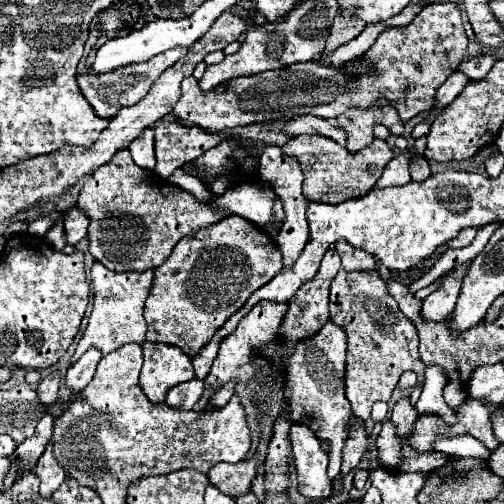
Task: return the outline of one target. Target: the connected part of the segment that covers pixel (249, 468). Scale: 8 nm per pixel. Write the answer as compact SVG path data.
M257 452L249 460L241 460L235 464L217 464L213 470L209 470L209 484L217 486L223 494L237 498L241 494L247 494L251 490L251 482L255 480L255 468L257 468Z

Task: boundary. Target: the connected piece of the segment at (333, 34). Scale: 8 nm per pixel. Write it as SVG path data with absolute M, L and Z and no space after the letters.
M337 14L335 20L333 20L333 26L331 26L331 32L329 32L329 38L327 38L327 48L325 52L331 52L335 50L337 46L353 40L355 36L361 34L361 30L365 28L365 24L359 22L361 18L349 18L345 14Z

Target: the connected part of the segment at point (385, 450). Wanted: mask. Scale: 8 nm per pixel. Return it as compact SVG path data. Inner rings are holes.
M383 420L383 426L377 438L377 446L379 446L381 466L393 468L401 462L401 444L395 440L395 430L389 420Z

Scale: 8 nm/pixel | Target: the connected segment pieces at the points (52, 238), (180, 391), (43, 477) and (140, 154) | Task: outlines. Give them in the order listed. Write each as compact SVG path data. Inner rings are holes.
M55 224L47 234L45 234L45 240L51 244L51 248L55 252L63 252L63 254L73 254L75 248L65 244L65 236L63 236L63 224Z
M193 378L181 386L173 386L165 396L165 404L171 408L179 408L179 410L191 410L193 404L203 394L203 390L205 390L203 380Z
M47 446L45 454L38 460L34 473L40 479L39 494L43 494L43 498L51 498L53 490L57 490L65 478L63 468L53 458L51 446Z
M145 130L141 132L131 144L129 144L129 152L133 156L133 160L147 170L153 170L155 166L155 156L153 156L153 130Z

